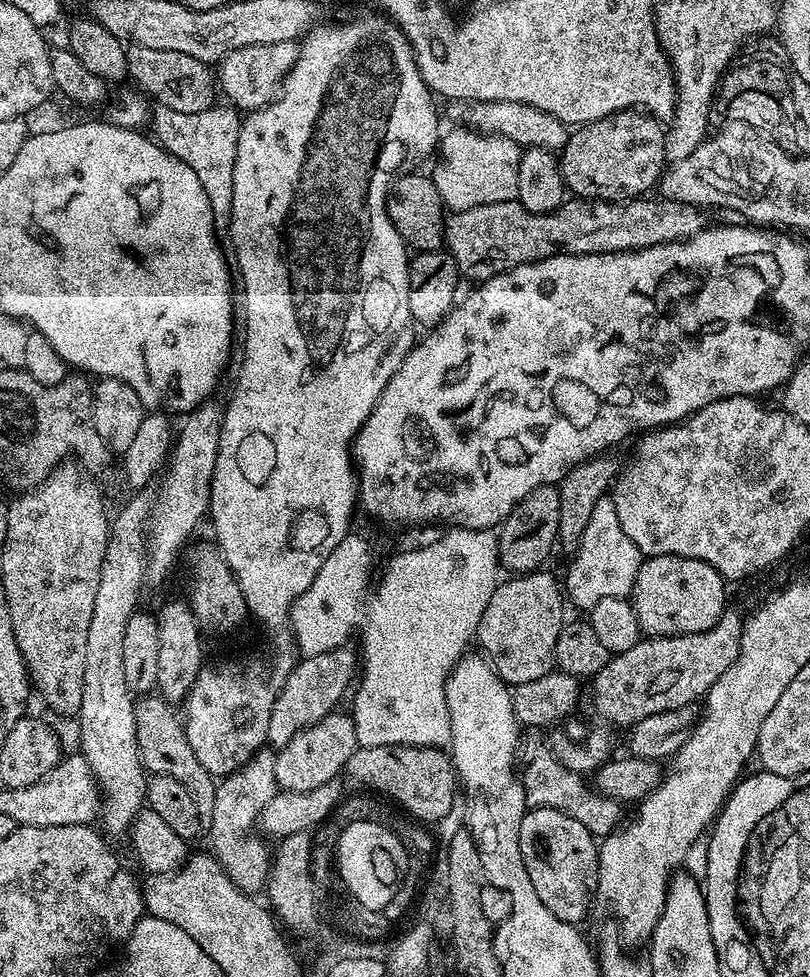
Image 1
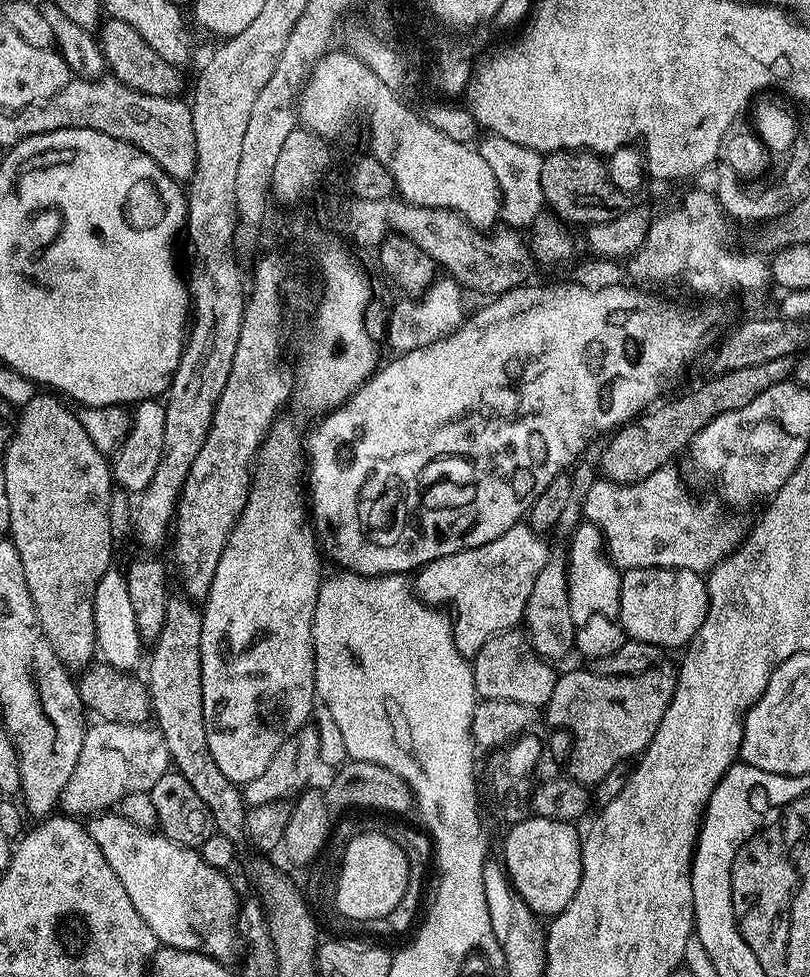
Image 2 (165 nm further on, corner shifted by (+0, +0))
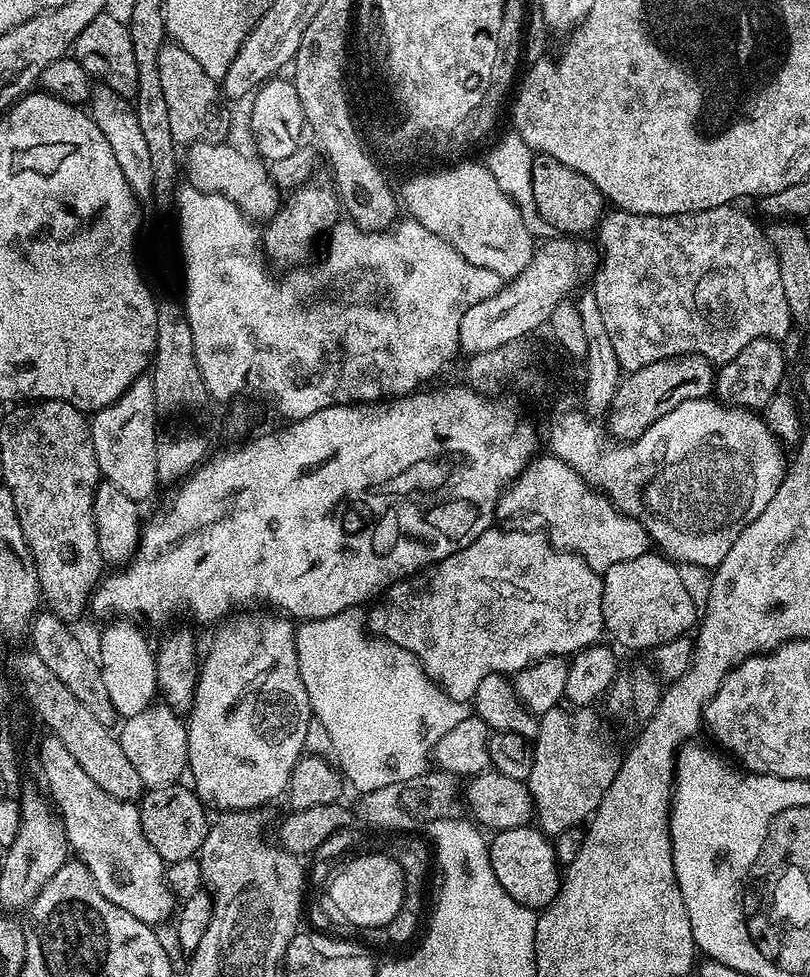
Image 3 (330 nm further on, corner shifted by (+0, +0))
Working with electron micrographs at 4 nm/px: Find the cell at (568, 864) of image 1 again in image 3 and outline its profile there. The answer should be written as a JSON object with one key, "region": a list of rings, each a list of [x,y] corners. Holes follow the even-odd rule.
{"region":[[[528,824],[517,828],[499,829],[493,836],[496,837],[491,837],[488,857],[490,858],[490,866],[494,870],[494,878],[498,878],[502,890],[506,890],[506,894],[510,894],[510,898],[514,898],[514,902],[518,902],[522,906],[533,910],[547,908],[552,903],[552,899],[559,894],[562,879],[562,865],[556,860],[555,843],[545,836],[539,827]]]}

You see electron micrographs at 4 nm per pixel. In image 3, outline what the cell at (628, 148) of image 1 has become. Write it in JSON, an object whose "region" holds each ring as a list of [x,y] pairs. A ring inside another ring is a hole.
{"region":[[[536,154],[532,157],[530,170],[530,186],[534,186],[534,203],[538,206],[538,214],[546,218],[549,229],[560,234],[588,234],[597,227],[606,215],[606,201],[603,194],[578,170],[570,170],[558,158]]]}

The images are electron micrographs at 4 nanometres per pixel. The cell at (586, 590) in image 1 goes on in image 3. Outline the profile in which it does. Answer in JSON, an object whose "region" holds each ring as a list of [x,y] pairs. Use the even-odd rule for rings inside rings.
{"region":[[[489,530],[483,532],[477,540],[470,542],[457,552],[449,551],[445,560],[440,560],[434,566],[429,566],[419,574],[413,575],[409,580],[400,580],[383,593],[380,605],[370,612],[370,628],[377,637],[391,641],[413,652],[424,671],[440,685],[442,691],[450,698],[471,701],[472,695],[476,692],[478,682],[490,674],[499,672],[501,674],[515,674],[524,668],[530,668],[537,661],[546,659],[548,656],[571,657],[581,652],[589,645],[597,643],[605,635],[604,615],[602,614],[602,586],[604,581],[601,573],[592,569],[583,558],[577,553],[561,550],[553,546],[547,535],[536,532],[496,532]]]}

